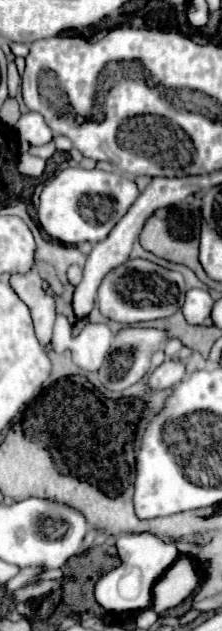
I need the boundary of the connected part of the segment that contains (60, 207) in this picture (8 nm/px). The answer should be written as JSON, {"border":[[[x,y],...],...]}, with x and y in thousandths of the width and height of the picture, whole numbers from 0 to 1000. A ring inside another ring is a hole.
{"border":[[[356,263],[293,266],[203,288],[203,298],[176,311],[167,345],[185,361],[266,384],[428,387],[500,368],[500,361],[545,349],[545,342],[581,333],[617,311],[626,301],[608,288],[554,276],[464,273],[446,266],[419,269],[374,269]]]}

